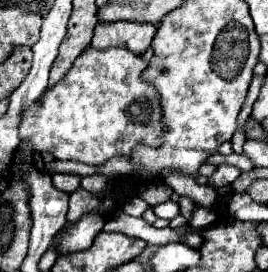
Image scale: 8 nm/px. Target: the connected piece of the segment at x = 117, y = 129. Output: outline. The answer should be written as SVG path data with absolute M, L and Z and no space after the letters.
M88 48L84 54L80 54L80 58L76 58L70 72L58 84L44 92L46 96L42 96L38 102L34 102L22 112L18 124L20 140L28 142L32 150L40 154L52 154L56 160L76 160L84 164L104 164L112 156L128 156L130 150L142 140L152 146L158 146L160 130L164 130L164 124L160 122L160 100L156 98L156 90L142 82L140 74L144 68L146 62L142 62L138 54L126 48Z

